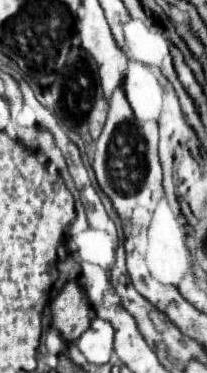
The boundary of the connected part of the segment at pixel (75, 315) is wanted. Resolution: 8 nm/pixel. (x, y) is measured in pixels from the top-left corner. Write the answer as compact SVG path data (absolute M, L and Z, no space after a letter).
M76 280L68 282L62 292L52 298L50 316L52 328L56 328L66 342L76 342L88 330L92 308Z

